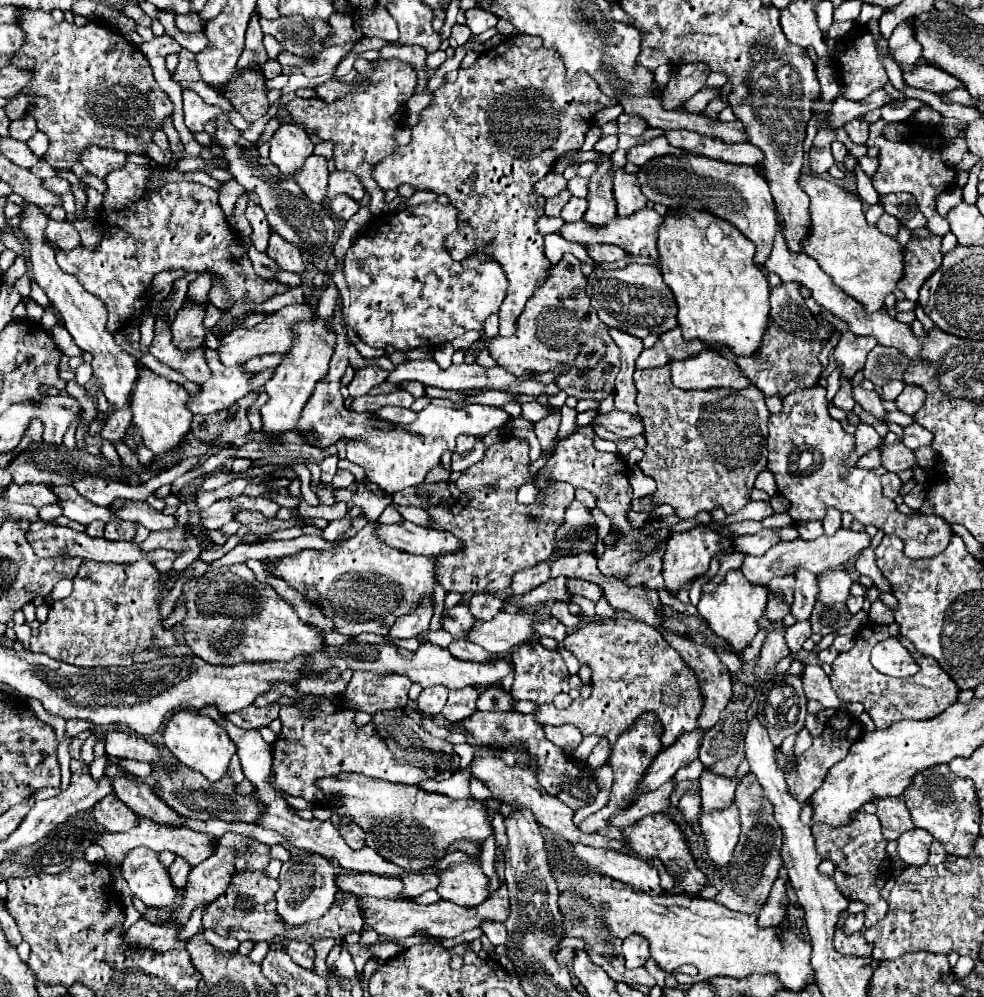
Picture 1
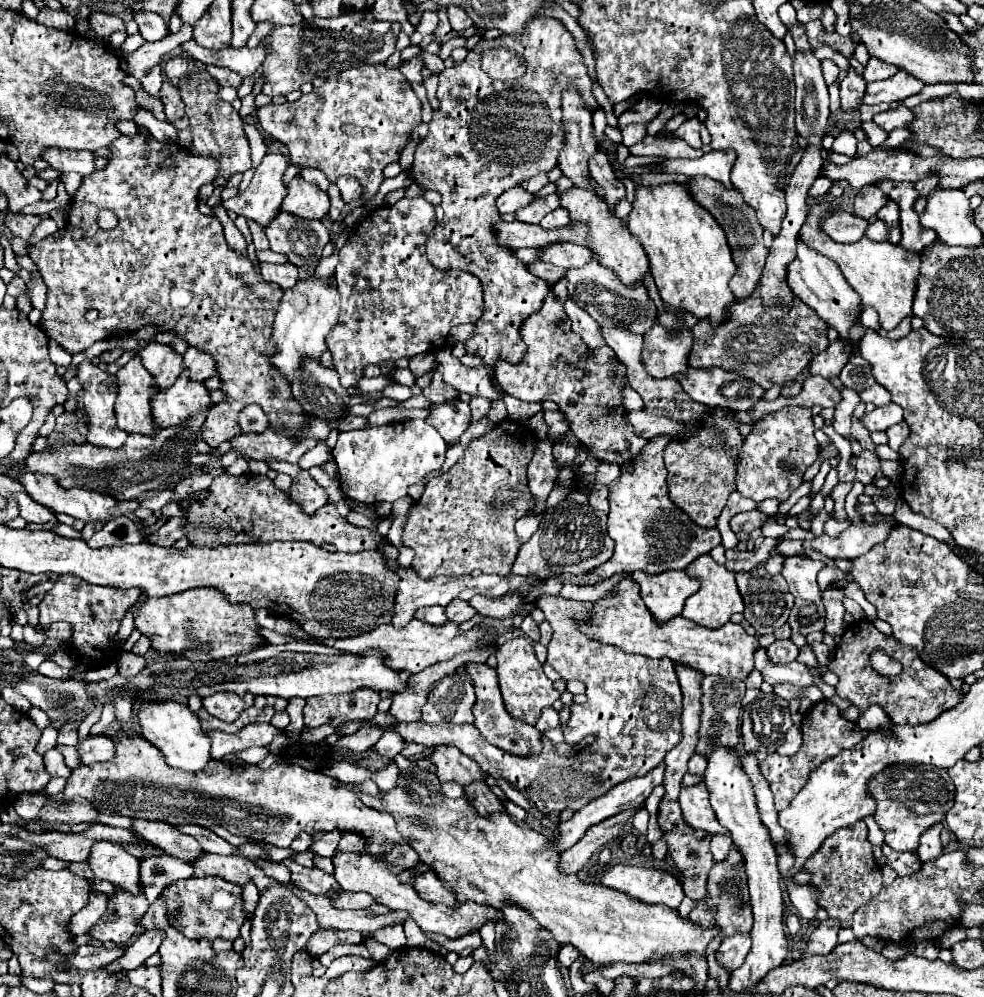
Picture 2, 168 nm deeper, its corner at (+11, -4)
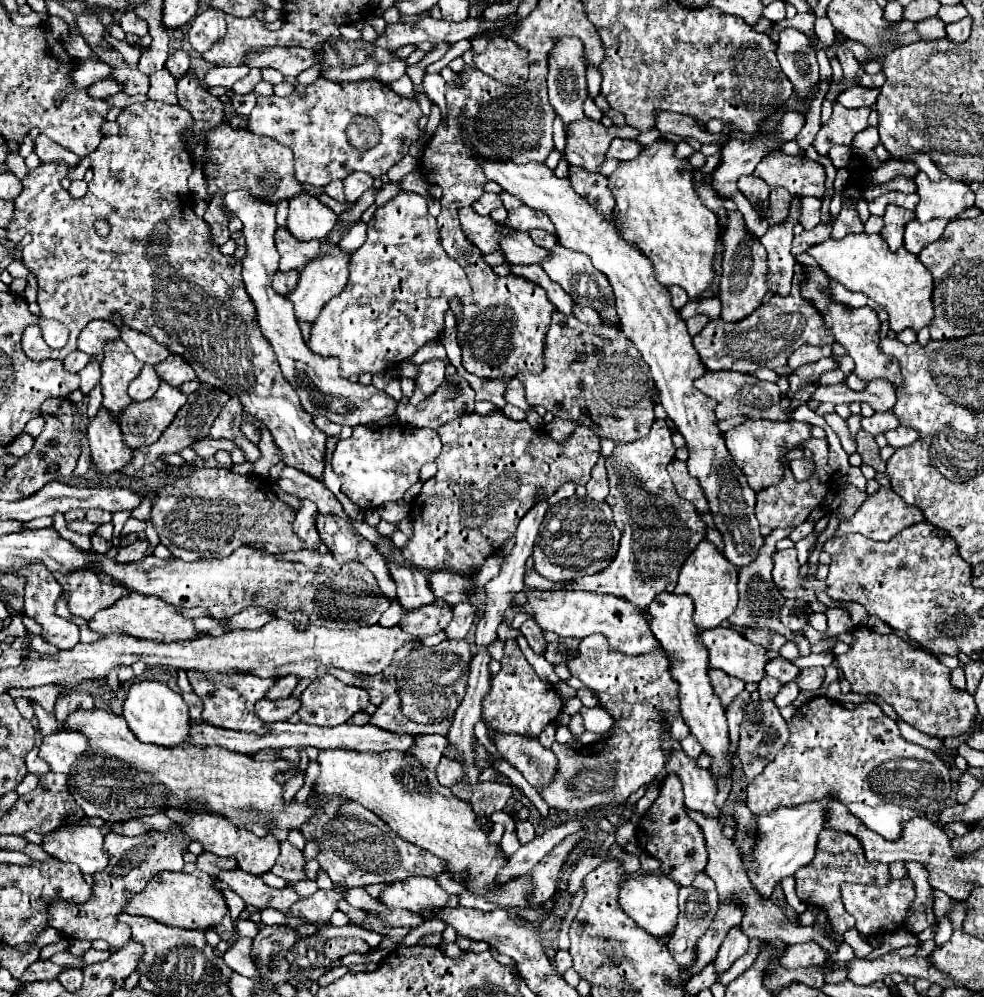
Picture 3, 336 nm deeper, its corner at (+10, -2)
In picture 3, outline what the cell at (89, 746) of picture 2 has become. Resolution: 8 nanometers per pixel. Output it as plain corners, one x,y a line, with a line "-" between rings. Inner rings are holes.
56,732
42,740
38,756
48,762
52,772
68,774
76,756
80,756
84,750
86,736
78,736
78,732

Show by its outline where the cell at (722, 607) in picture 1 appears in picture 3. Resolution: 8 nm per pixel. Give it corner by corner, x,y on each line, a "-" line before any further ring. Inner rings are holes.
702,540
694,548
694,552
686,558
686,562
682,564
674,594
686,594
692,598
692,602
694,602
694,624
700,630
716,628
730,614
734,614
734,610
738,606
736,580
738,580
738,568
734,564
730,564
712,542

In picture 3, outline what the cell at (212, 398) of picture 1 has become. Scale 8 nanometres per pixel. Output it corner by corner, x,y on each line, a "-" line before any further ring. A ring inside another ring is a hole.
160,384
150,400
130,404
120,416
124,444
130,450
154,444
170,426
182,404
186,404
186,394
170,384

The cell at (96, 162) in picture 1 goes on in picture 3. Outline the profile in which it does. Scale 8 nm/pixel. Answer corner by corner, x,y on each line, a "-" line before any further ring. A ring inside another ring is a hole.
40,134
34,138
34,152
40,156
42,162
56,162
56,160
64,160
68,164
78,164
78,156
74,156
72,152
66,152
62,146
54,144
48,136

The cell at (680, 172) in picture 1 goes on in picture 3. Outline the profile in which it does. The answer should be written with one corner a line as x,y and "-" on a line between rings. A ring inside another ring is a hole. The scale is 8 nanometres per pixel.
728,212
728,228
726,236
722,236
722,242
726,242
726,254
722,262
722,282
720,282
720,294
718,300
722,302
722,320
724,322
738,322
748,318
764,300
764,296
770,292
766,284
768,264
766,264
766,250
758,240
752,240
744,230
744,218
742,214

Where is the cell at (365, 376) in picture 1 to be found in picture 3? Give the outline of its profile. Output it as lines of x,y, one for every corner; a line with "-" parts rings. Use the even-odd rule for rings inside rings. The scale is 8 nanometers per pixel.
398,192
384,208
376,210
376,216
368,224
366,242
350,258
350,280
344,290
326,302
320,316
312,322
308,348
324,358
334,356
340,360
340,376
352,374
378,374
390,370
402,360
408,360
426,342
436,340
444,330
444,312
448,310
448,298
470,294
466,272
446,256
442,250
436,218
428,214
426,200
418,194

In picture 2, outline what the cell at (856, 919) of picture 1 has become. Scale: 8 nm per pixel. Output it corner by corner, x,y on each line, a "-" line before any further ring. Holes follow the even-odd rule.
837,918
823,920
809,936
807,954
829,954
837,946
839,930
841,930
841,922

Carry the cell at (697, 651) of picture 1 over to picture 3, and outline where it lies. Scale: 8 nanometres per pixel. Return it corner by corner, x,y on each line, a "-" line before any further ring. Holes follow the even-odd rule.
666,776
660,786
660,796
640,820
642,840
636,840
638,846
650,854
652,858
660,860
660,872
672,878
678,886
690,886
694,876
704,870
706,866
706,842
702,840
702,832
698,832
698,824
694,824
682,804
682,786
678,784
676,776

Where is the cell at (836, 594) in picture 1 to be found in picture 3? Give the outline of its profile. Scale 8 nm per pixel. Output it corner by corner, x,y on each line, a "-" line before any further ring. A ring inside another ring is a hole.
788,548
788,550
776,550
772,554
774,560
774,568
772,568
772,580
776,586
794,590
802,586
802,576
800,576
800,564
796,560
796,548

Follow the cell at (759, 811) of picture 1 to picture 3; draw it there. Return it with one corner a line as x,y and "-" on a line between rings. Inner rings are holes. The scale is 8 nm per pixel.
734,928
734,932
728,932
726,940
722,942
722,948
718,952
718,958
714,960
714,970
716,970
716,978
726,972
742,954
746,954
748,950
748,936
744,936
744,932
740,928

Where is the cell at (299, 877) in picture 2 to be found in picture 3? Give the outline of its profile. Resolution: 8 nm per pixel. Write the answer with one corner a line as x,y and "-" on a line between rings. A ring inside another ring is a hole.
288,840
280,842
280,856
278,862
274,864
272,872
280,878
284,878
286,882
298,882
298,880
306,880
304,876
304,856
302,852
292,846

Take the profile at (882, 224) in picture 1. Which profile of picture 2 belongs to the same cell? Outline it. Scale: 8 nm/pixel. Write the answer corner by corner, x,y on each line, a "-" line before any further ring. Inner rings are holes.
837,210
833,216
829,216
823,222
823,230
835,240
835,242
857,242
865,236
869,222
863,218
857,218
853,214
847,214
845,210

